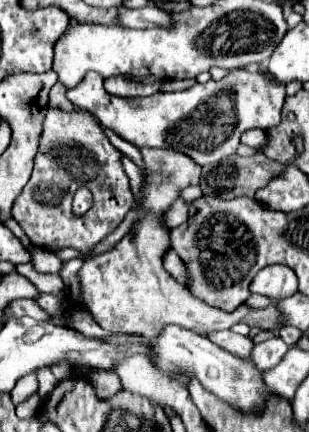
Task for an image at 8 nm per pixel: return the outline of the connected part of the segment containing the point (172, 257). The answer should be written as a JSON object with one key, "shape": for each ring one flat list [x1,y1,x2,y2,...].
{"shape":[[170,250,170,252,164,256,164,266,166,266,166,270,176,278,176,282,180,282,182,286,188,288,188,272,184,272,184,262,180,260,180,256,174,254,174,250]]}

